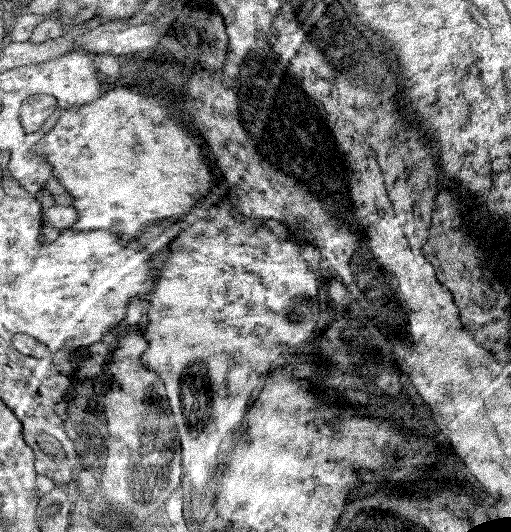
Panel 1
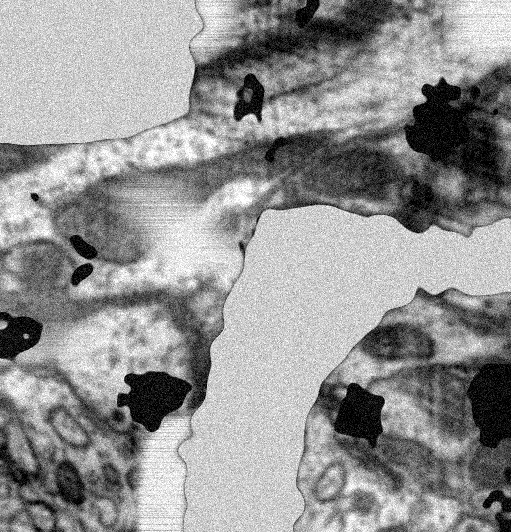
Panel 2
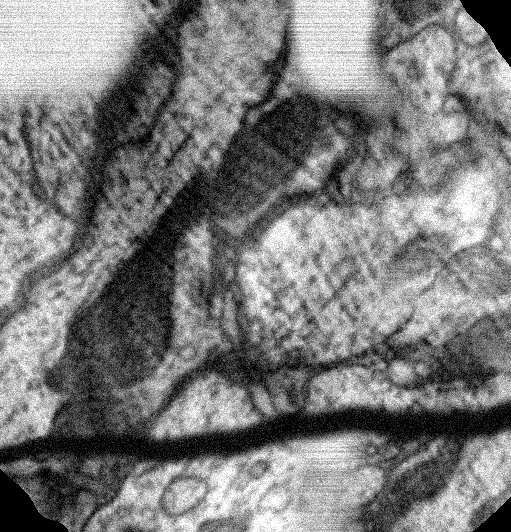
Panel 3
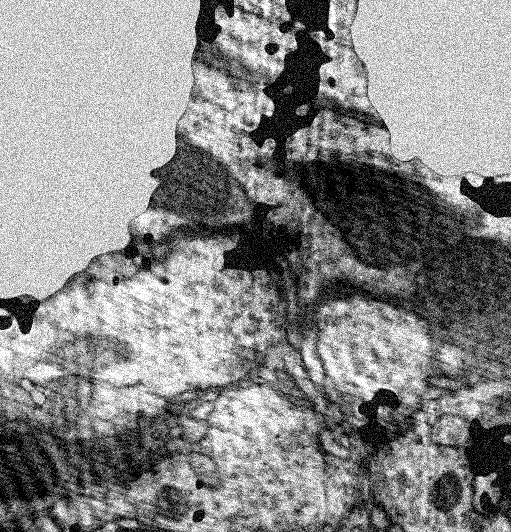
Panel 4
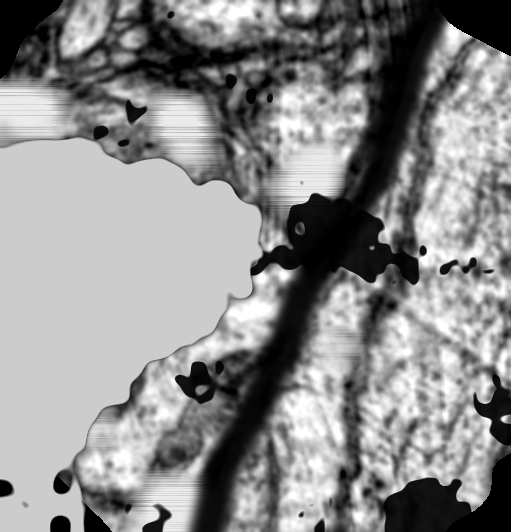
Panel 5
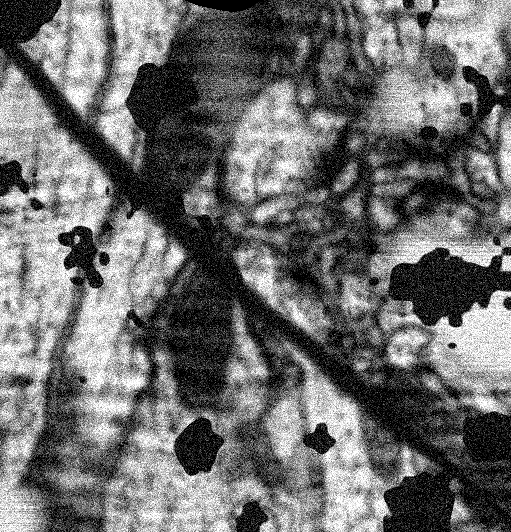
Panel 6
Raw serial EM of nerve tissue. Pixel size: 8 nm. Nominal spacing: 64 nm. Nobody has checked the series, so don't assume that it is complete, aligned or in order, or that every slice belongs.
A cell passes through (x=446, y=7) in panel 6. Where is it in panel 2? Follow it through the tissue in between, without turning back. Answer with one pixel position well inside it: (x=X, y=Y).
(x=20, y=454)

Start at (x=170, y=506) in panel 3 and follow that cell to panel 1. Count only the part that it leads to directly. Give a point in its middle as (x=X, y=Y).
(x=34, y=111)

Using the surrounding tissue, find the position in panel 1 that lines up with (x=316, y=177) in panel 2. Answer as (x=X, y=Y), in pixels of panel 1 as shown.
(x=353, y=314)

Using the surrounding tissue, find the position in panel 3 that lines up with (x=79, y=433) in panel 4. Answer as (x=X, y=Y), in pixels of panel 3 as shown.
(x=494, y=299)

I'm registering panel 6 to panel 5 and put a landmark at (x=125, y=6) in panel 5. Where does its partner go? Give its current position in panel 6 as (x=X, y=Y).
(x=494, y=127)

